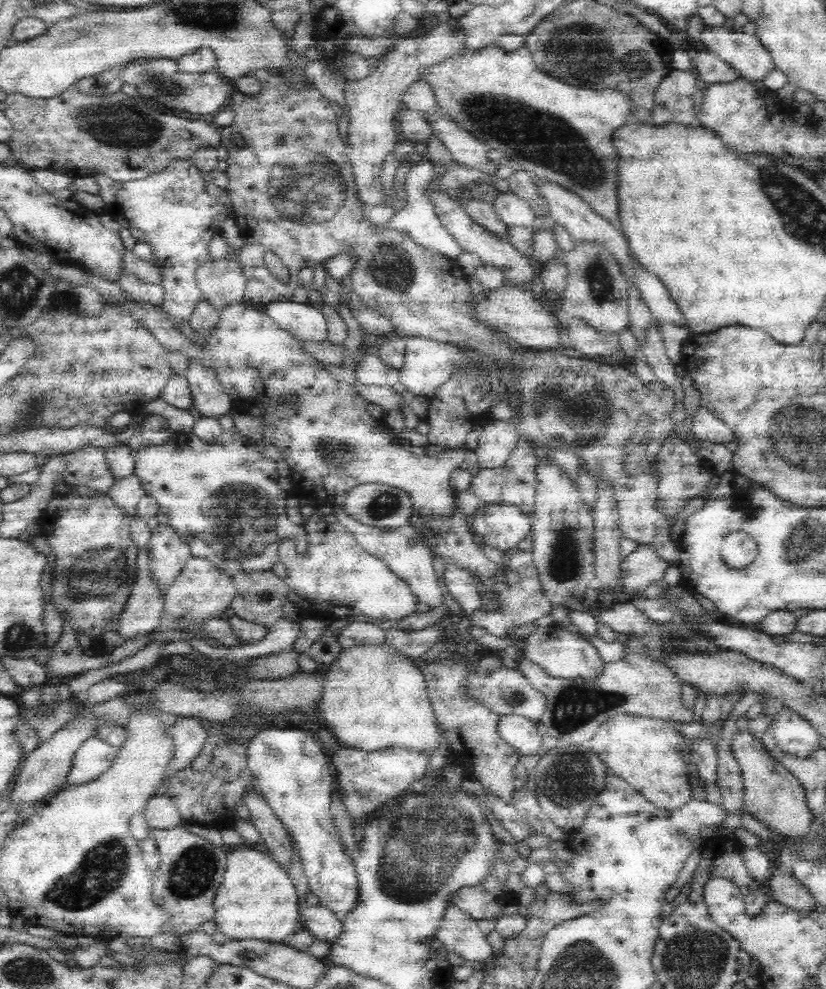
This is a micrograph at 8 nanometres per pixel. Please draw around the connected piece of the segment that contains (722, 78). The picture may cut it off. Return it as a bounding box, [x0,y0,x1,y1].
[693,50,741,84]

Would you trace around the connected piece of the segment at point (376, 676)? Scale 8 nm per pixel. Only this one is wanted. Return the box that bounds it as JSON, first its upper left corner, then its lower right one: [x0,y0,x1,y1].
[318,644,441,758]

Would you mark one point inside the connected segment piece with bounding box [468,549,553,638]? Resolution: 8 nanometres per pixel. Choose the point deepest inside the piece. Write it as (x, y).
(514, 606)

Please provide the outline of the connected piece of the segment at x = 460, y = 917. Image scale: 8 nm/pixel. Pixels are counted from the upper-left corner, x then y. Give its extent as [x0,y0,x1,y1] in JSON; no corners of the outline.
[437,903,492,964]

